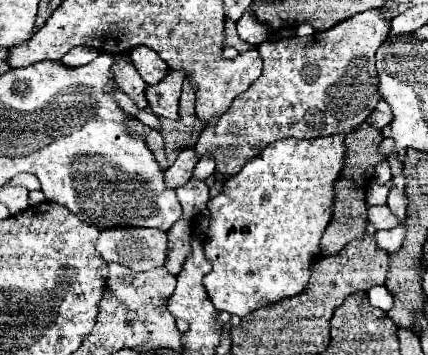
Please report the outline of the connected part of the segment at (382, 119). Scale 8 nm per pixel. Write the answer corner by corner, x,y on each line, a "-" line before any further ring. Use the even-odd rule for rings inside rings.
380,101
378,107
372,111
372,115
368,117
368,123
374,125
374,127
378,127
378,129
382,129
382,127
386,127
392,119
394,119
394,115
390,113
390,105
386,105
386,101

